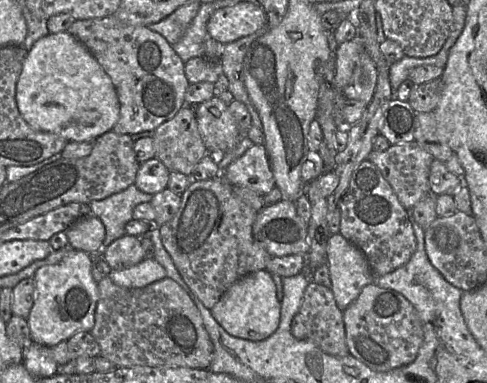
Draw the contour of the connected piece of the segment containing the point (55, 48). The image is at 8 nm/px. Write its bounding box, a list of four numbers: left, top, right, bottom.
[16,32,120,142]

